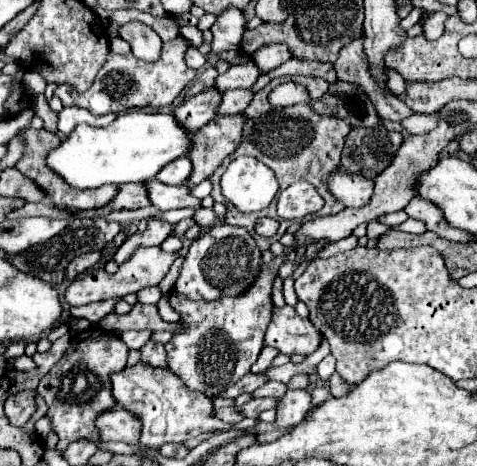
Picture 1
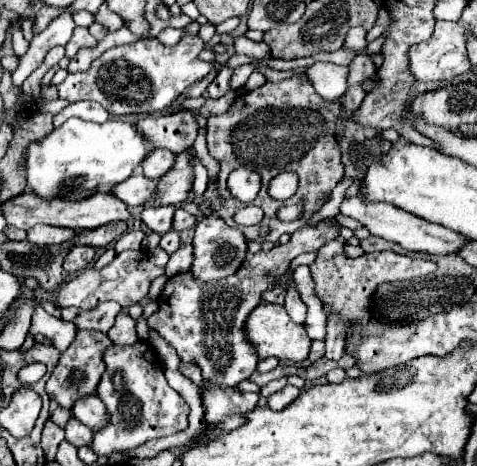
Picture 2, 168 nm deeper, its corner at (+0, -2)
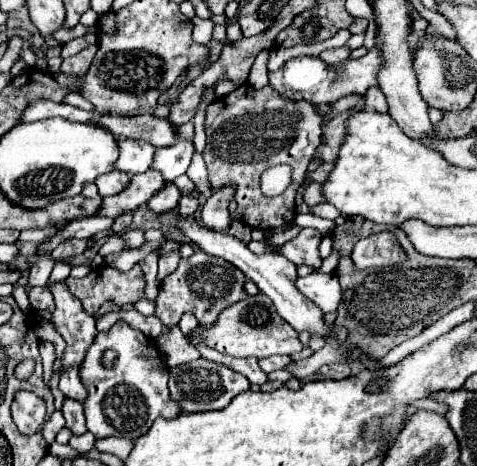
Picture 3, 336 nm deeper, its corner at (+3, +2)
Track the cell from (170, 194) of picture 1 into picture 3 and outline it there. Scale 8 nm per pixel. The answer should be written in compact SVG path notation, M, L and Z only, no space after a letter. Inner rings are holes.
M111 171L111 173L103 173L103 177L97 177L95 179L95 185L99 189L99 195L101 197L109 197L109 195L115 195L119 191L123 191L129 183L129 173L123 173L123 171Z

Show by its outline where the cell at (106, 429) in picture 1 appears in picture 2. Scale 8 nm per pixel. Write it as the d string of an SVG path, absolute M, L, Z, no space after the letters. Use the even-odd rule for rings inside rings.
M96 395L76 401L72 407L72 415L84 425L88 425L92 431L106 427L106 421L110 421L110 413L106 413L104 403Z

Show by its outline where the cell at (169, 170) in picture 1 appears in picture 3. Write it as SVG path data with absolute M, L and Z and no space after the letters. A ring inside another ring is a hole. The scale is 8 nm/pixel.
M119 139L119 157L115 161L115 167L125 173L145 173L153 161L155 147L147 145L143 141L131 141L131 139Z

